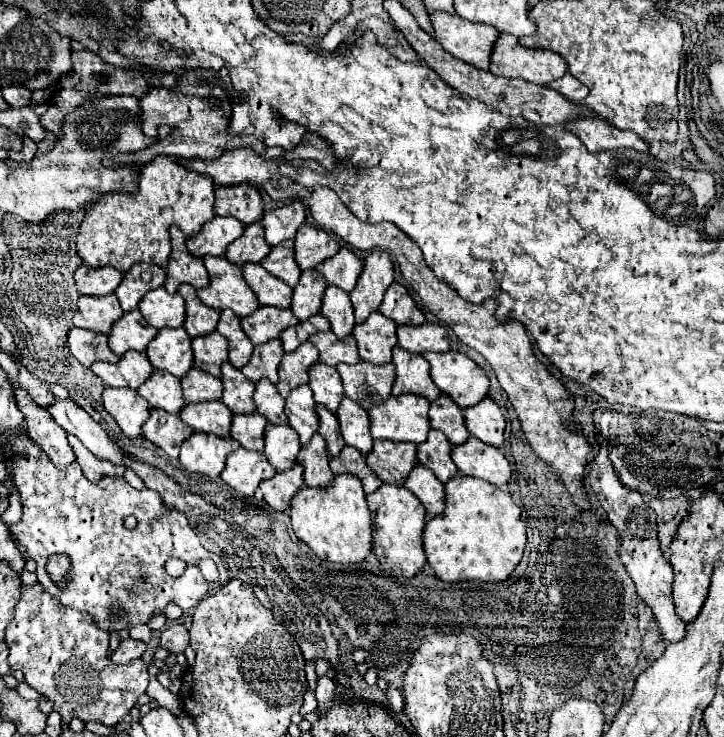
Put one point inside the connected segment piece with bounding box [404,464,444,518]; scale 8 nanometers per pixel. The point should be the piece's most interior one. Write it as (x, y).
(422, 483)

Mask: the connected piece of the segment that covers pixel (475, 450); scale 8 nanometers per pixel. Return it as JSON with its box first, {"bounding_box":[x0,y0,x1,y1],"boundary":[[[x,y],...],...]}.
{"bounding_box":[452,438,510,486],"boundary":[[[468,438],[464,444],[452,448],[452,460],[466,476],[486,480],[494,486],[504,486],[510,480],[510,464],[506,456],[478,438]]]}

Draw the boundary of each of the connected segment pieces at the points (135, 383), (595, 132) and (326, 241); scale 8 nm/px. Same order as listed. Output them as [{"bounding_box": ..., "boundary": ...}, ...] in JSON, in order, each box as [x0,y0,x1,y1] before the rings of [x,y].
[{"bounding_box":[90,350,154,390],"boundary":[[[128,350],[128,354],[122,354],[122,358],[116,364],[94,362],[90,366],[90,370],[96,376],[100,376],[102,382],[106,382],[106,386],[114,386],[114,388],[128,386],[128,388],[136,390],[150,378],[154,368],[144,352]]]},{"bounding_box":[564,118,648,152],"boundary":[[[580,118],[564,124],[566,130],[574,132],[588,150],[592,152],[604,152],[604,150],[616,150],[616,148],[634,148],[638,152],[648,152],[648,144],[638,138],[638,134],[632,134],[630,130],[618,130],[604,122],[602,118]]]},{"bounding_box":[294,224,340,270],"boundary":[[[308,224],[300,226],[294,242],[296,242],[294,256],[296,256],[300,270],[316,268],[322,260],[332,258],[340,250],[340,244],[332,234],[328,234],[326,230],[308,226]]]}]

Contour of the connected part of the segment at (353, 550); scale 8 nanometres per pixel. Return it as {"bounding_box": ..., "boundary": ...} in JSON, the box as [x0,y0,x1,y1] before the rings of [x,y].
{"bounding_box":[290,474,372,564],"boundary":[[[352,474],[334,476],[334,480],[322,488],[300,488],[292,498],[290,518],[294,534],[304,540],[320,560],[350,564],[362,562],[370,554],[372,516],[360,480]]]}

